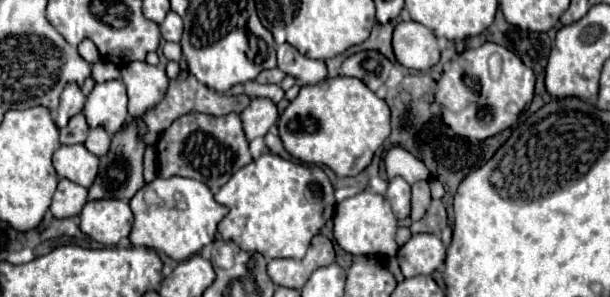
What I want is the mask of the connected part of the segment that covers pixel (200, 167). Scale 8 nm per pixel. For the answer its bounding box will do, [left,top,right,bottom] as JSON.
[156,113,252,193]

